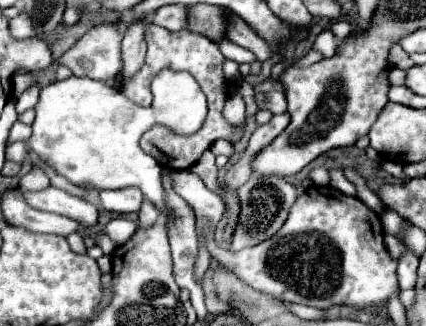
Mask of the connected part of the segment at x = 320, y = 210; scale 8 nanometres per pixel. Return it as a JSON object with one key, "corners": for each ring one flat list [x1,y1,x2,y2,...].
{"corners":[[192,171,170,173,176,193,196,215,196,233,204,237,204,247,252,289,318,309,334,305,382,305,396,293,396,261,386,251,380,217,360,199,348,197,334,187,310,187,296,199,286,223,274,237,232,253,218,249,214,238,224,213,224,201]]}

